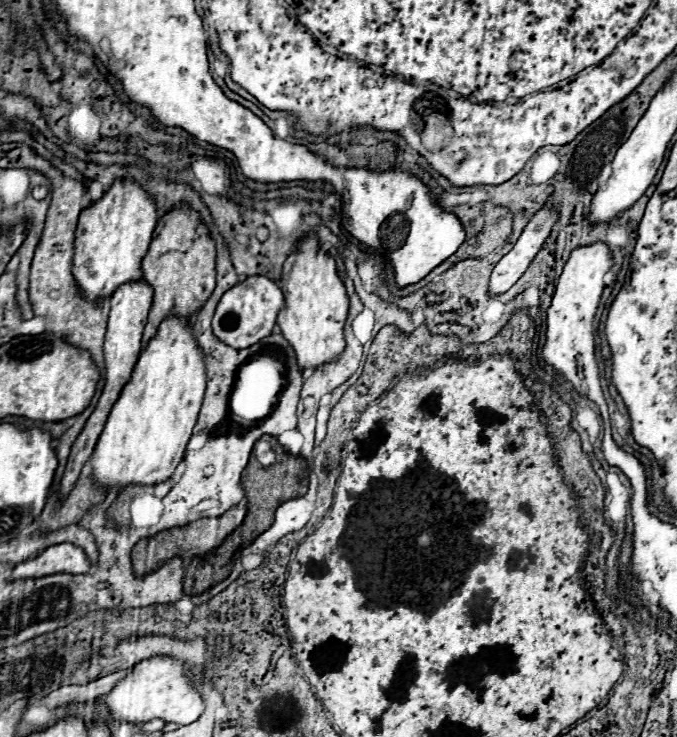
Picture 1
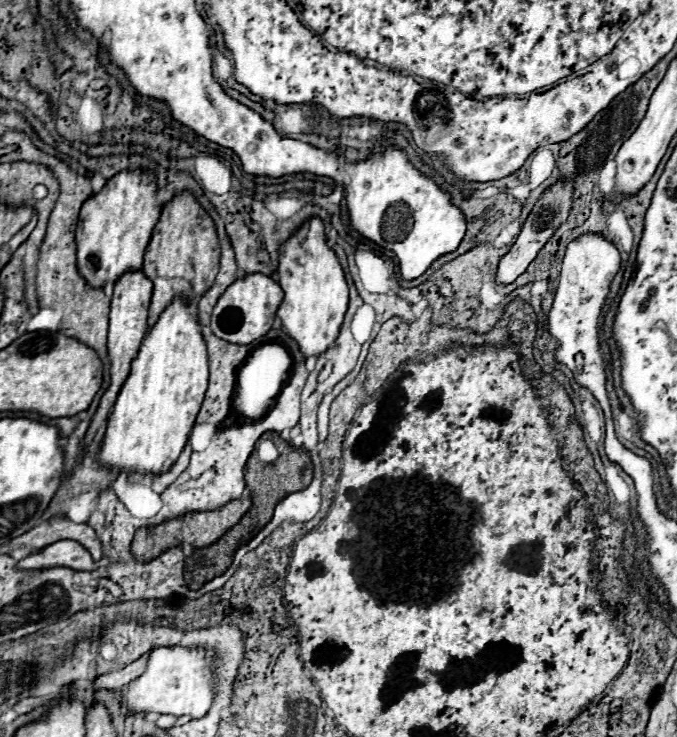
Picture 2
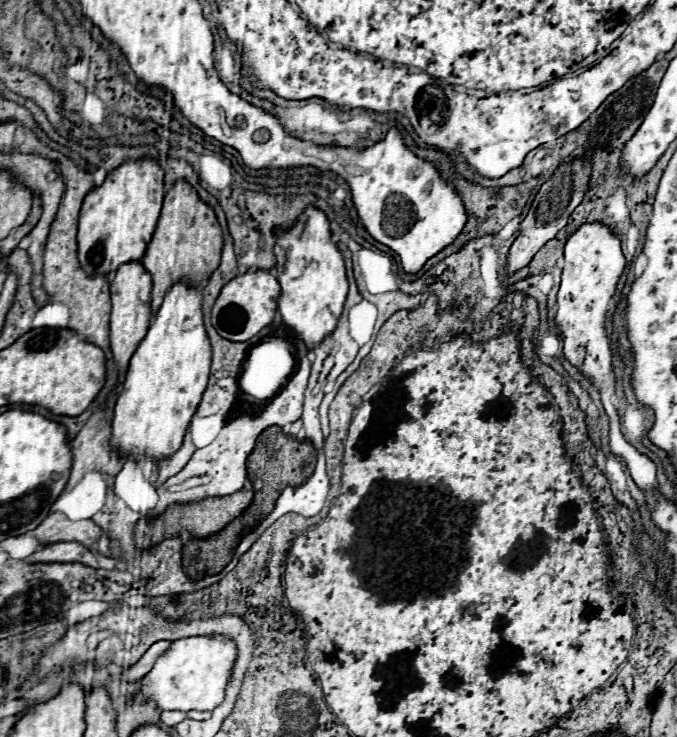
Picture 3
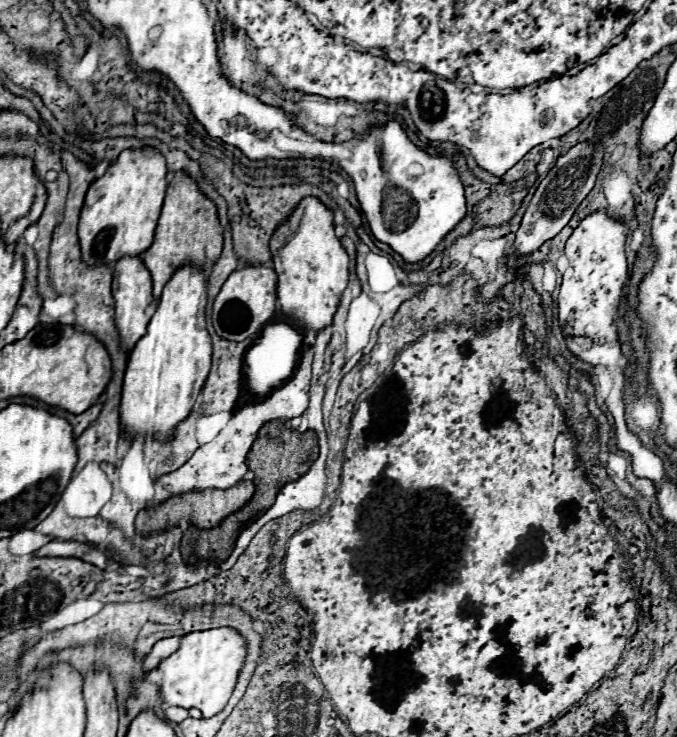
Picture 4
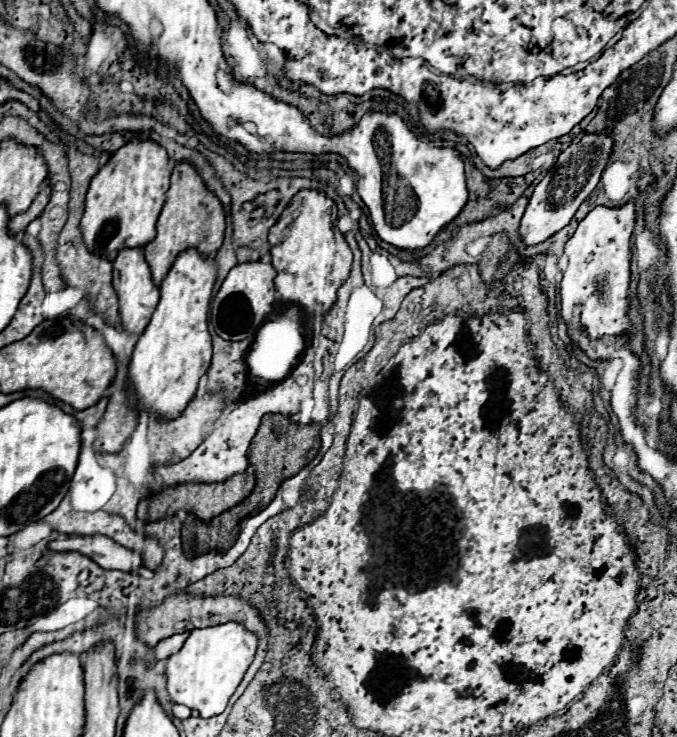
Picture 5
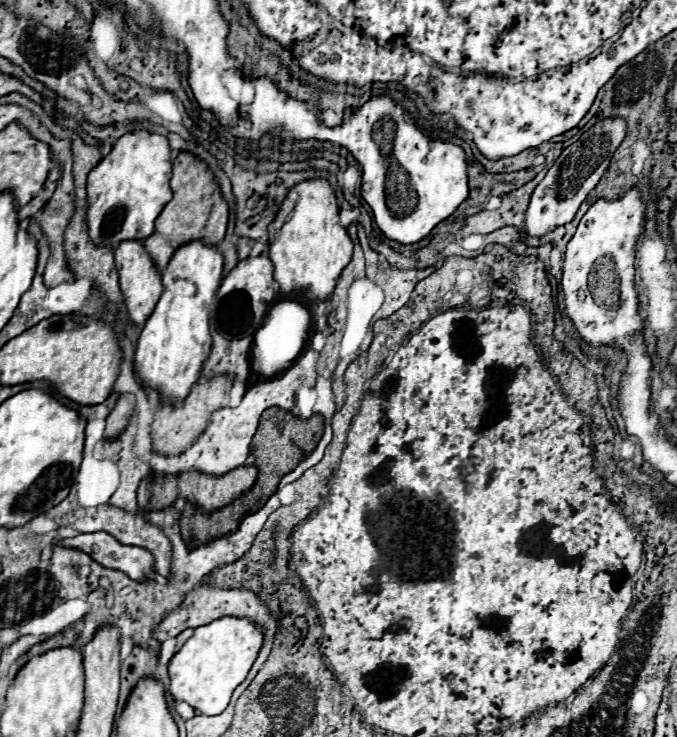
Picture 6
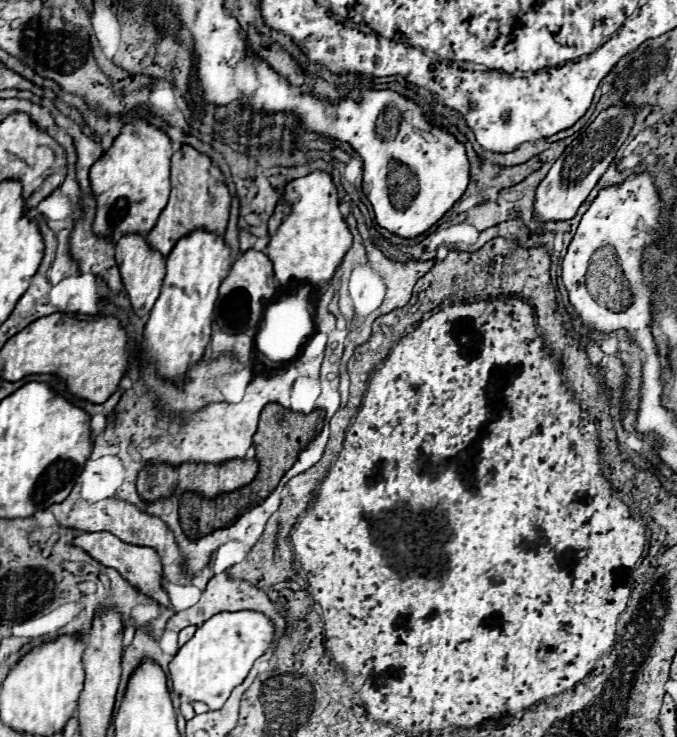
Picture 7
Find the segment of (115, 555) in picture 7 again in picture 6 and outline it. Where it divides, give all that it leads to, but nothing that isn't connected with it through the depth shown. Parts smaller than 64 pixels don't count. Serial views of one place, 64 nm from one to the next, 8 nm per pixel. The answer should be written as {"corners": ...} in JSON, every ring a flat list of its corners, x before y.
{"corners":[[106,532,80,534,74,538,64,538,56,542,64,548,76,548,92,556,104,568,126,572,132,580,146,580,148,572,154,570,152,554,138,546,124,546]]}

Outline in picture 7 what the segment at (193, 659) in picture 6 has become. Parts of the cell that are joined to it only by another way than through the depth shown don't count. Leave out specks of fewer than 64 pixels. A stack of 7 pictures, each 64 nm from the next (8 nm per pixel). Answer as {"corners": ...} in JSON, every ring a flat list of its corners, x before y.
{"corners":[[220,612,198,626,196,634,178,650,170,662,172,690,190,702,204,702,208,710,220,710,230,692,244,682,254,660,258,660,274,638,272,622,258,612]]}

